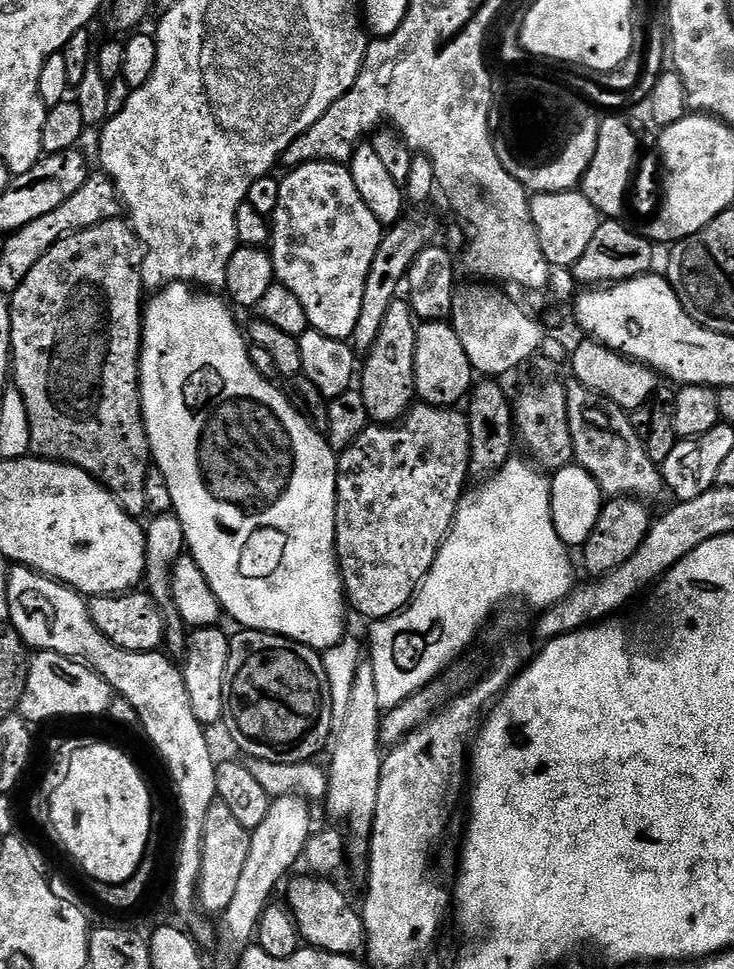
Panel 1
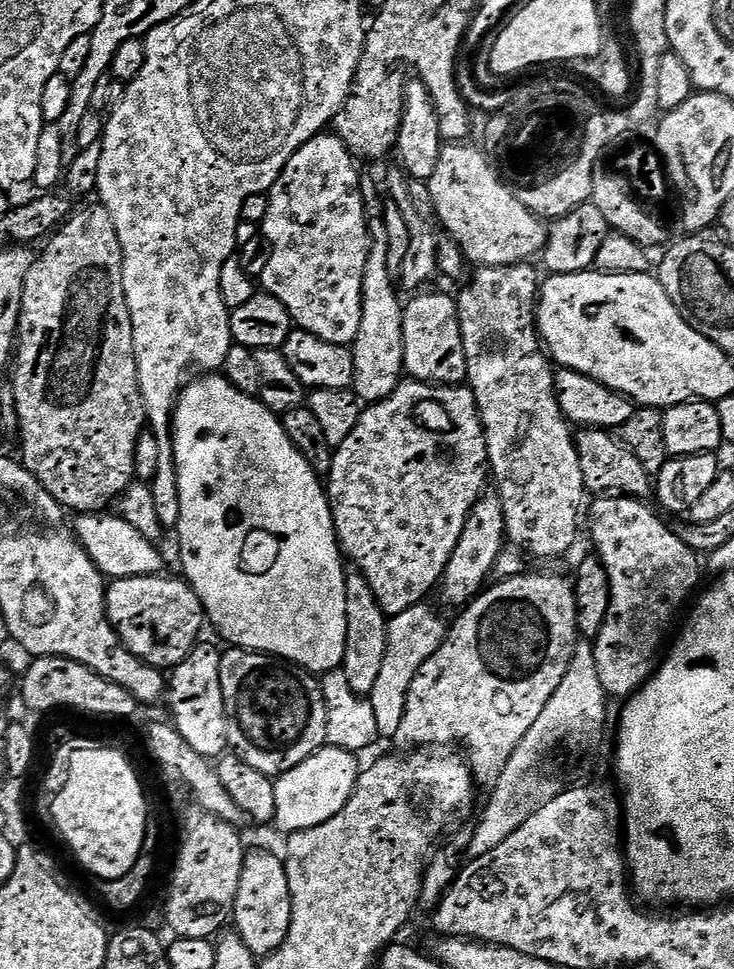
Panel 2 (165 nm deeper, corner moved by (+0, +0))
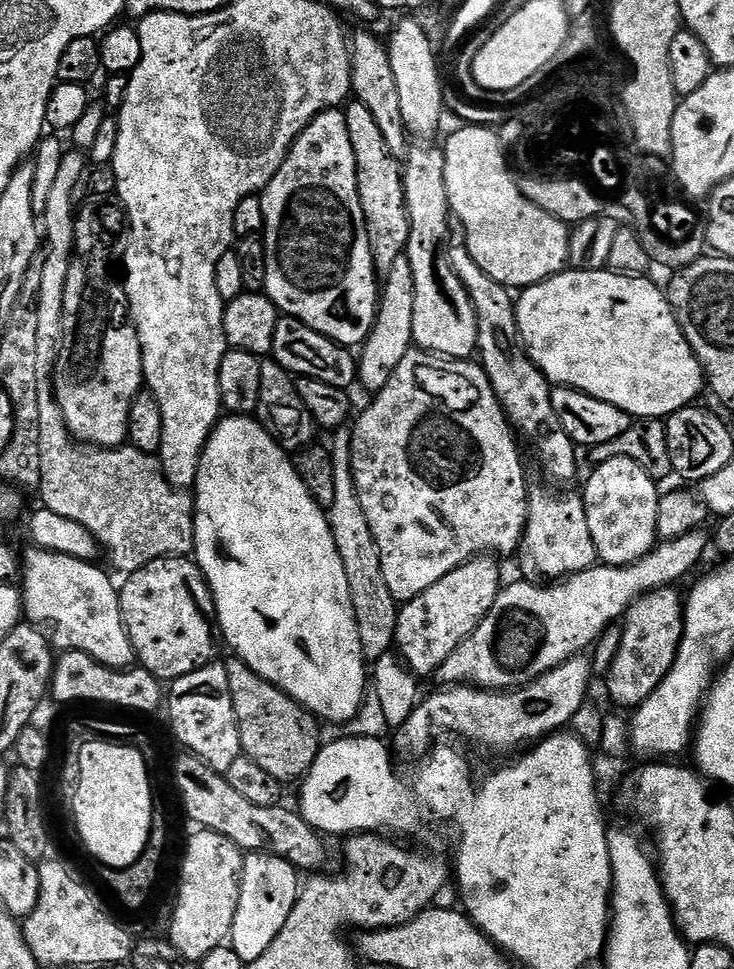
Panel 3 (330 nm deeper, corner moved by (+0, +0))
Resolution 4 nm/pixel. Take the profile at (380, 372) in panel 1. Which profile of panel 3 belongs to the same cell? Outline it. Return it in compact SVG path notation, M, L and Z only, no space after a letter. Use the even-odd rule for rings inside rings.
M352 102L343 109L346 130L350 130L350 142L354 146L354 162L358 178L358 198L362 202L362 214L366 230L370 234L370 246L374 254L377 273L386 274L399 256L405 255L410 238L410 218L404 193L404 173L401 161L390 154L386 138L366 106Z

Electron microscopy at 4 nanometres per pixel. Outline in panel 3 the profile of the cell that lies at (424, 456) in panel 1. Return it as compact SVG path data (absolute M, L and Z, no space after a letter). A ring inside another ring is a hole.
M413 350L406 354L406 358L402 358L402 362L398 362L398 370L390 374L390 382L386 382L386 386L382 386L382 390L375 393L371 400L372 405L360 417L357 415L356 424L354 420L351 425L352 473L358 490L358 502L362 502L366 522L370 522L370 534L374 534L374 542L378 542L382 558L382 578L386 578L386 586L390 589L390 594L394 594L396 601L407 602L418 598L418 594L430 590L434 582L446 578L450 570L462 566L476 556L495 554L497 557L511 557L520 546L524 527L527 525L530 482L524 477L517 433L509 424L508 416L494 394L494 386L490 386L490 378L479 363L471 359L449 360L443 356L434 356L431 352Z

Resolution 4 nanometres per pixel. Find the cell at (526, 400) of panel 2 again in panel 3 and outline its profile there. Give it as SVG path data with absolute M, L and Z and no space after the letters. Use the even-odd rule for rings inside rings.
M544 488L529 489L528 518L523 538L516 551L521 576L527 583L539 583L542 578L566 578L599 561L597 548L590 535L583 497L576 494L548 496Z

